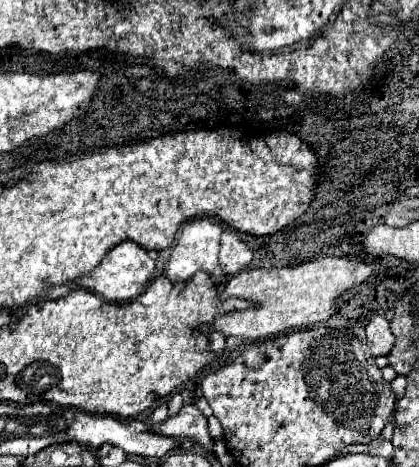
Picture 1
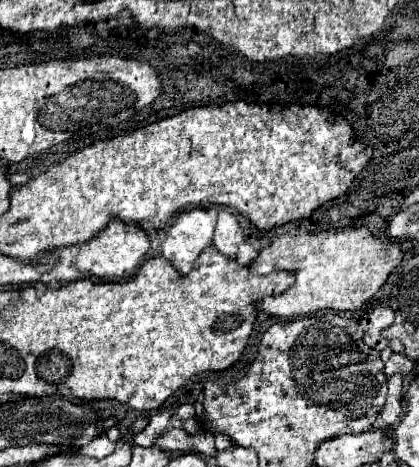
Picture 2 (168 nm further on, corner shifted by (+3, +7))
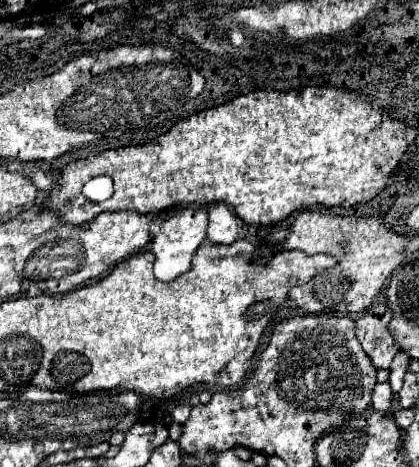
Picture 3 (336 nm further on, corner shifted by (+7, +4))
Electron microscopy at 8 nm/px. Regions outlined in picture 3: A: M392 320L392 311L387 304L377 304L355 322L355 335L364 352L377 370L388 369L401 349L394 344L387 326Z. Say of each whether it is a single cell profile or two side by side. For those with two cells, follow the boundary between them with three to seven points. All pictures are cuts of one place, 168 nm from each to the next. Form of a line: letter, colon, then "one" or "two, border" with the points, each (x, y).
A: one

